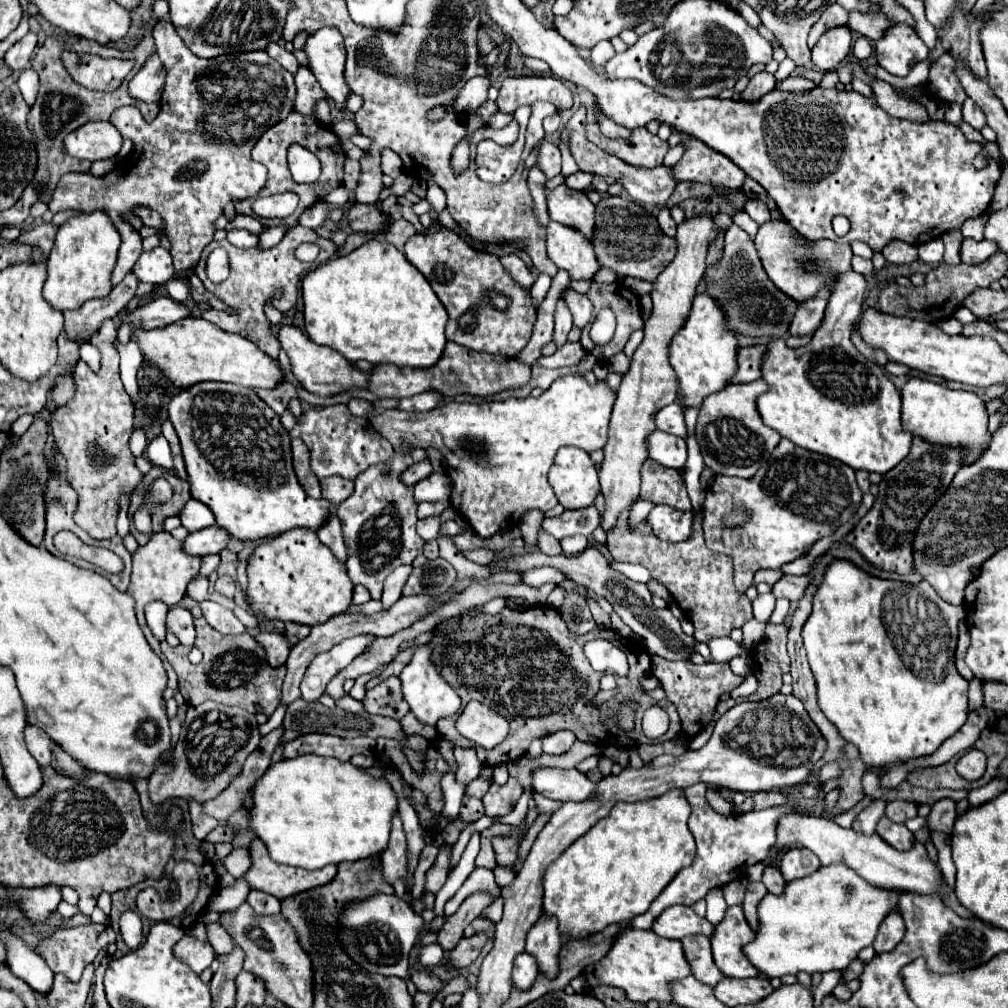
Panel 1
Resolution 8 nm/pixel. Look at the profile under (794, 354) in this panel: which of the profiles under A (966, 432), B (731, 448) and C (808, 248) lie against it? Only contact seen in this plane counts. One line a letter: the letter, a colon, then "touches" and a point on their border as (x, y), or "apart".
A: touches (900, 417)
B: touches (760, 414)
C: touches (838, 276)

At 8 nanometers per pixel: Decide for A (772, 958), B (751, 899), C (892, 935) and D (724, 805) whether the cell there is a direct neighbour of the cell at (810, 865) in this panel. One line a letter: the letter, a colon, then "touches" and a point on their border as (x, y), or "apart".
A: touches (805, 875)
B: apart
C: apart
D: apart

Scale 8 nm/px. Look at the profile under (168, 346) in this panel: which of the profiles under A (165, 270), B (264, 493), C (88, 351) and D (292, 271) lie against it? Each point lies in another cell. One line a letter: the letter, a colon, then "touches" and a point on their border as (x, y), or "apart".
A: apart
B: touches (220, 381)
C: apart
D: touches (241, 336)

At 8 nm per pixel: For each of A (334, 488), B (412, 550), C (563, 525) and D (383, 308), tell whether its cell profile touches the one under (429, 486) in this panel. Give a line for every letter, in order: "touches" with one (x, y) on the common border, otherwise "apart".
A: apart
B: touches (413, 497)
C: apart
D: apart

